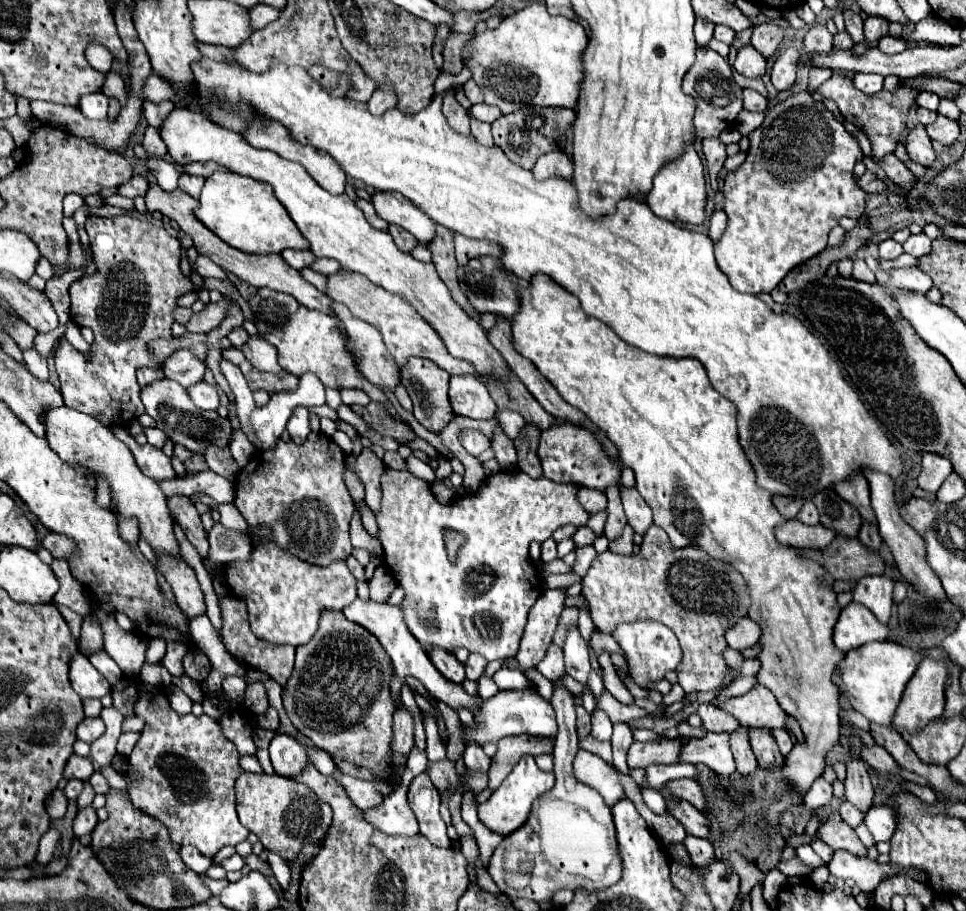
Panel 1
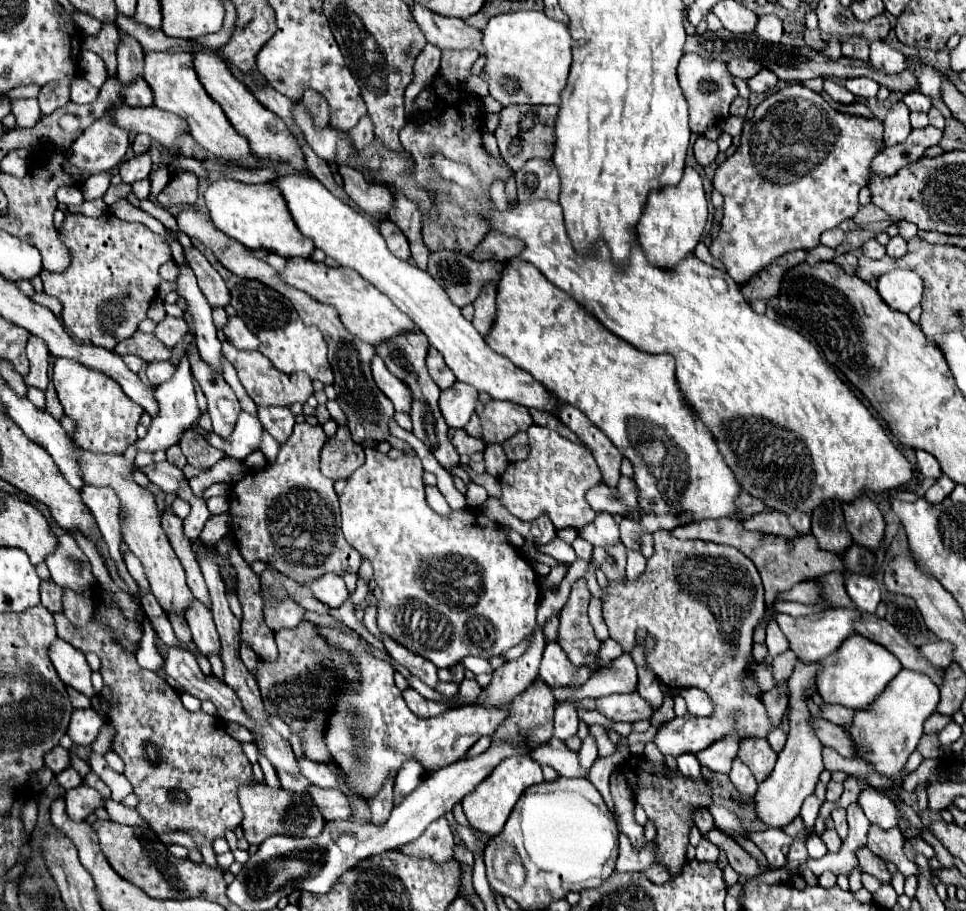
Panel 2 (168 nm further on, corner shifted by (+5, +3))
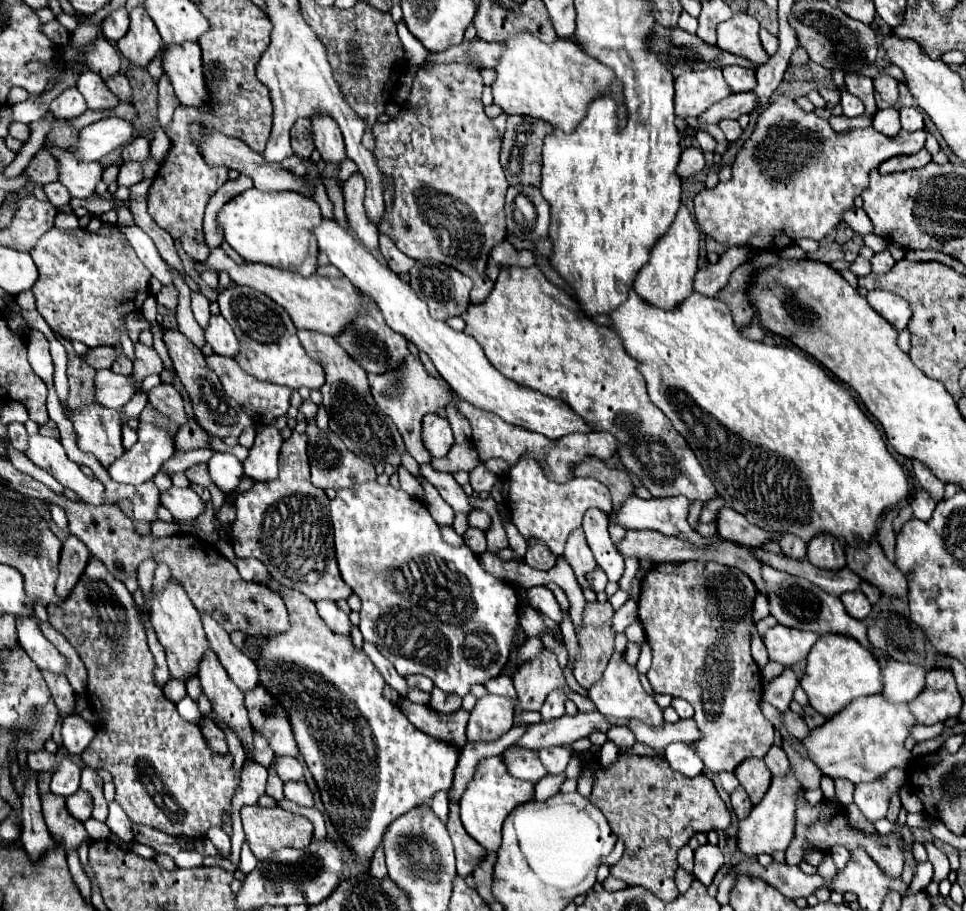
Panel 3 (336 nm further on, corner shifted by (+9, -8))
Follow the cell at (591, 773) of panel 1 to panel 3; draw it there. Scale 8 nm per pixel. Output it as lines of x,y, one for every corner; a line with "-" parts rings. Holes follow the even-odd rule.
509,748
503,752
503,760
511,776
529,780
533,784
549,774
545,772
545,766
541,764
541,760
537,760
537,752
529,752
523,748

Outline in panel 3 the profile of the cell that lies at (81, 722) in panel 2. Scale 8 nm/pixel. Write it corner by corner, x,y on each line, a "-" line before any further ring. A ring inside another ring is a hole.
71,714
63,718
61,736
63,736
63,746
67,748
69,754
81,754
93,740
95,728
93,724
89,724
89,720
83,720
79,714

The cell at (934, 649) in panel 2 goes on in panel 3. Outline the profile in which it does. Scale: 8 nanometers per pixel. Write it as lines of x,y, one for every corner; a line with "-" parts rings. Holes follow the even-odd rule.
889,660
883,668
883,696
891,702
911,702
925,688
925,672
929,670
919,664

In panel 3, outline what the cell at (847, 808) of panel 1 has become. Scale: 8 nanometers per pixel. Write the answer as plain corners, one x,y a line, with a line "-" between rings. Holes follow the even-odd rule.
837,846
837,848
831,848
831,856
833,856
835,866
837,866
839,870
843,870
843,868
845,868
845,864
847,864
847,860
849,860
849,850
847,850
847,848

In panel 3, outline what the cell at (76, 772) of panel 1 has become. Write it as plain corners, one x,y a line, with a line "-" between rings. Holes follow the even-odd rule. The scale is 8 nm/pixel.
39,750
27,756
29,768
35,772
53,772
53,768
57,766
57,758
55,754
49,754
47,750

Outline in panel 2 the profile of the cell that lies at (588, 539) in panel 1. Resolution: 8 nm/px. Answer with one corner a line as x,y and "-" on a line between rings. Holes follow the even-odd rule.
597,513
597,517
589,525
585,525
579,531
579,535
597,547
611,547
621,541
619,525
613,521
613,517
609,513

